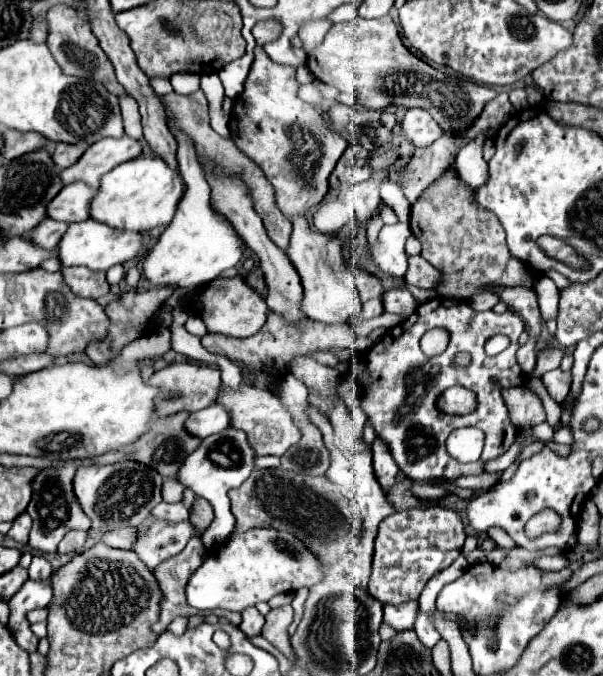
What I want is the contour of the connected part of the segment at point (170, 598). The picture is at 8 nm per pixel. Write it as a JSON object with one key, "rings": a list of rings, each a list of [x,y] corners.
{"rings":[[[195,536],[183,550],[183,554],[177,554],[165,562],[161,562],[155,570],[155,578],[161,586],[163,598],[159,602],[161,614],[159,620],[151,626],[155,634],[161,634],[167,630],[169,622],[175,616],[193,616],[193,608],[185,600],[185,586],[189,576],[201,566],[203,562],[203,542],[201,536]]]}

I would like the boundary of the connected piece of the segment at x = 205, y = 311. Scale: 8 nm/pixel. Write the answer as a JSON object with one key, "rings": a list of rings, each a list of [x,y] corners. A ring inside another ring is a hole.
{"rings":[[[241,276],[237,278],[217,278],[209,282],[203,290],[197,290],[187,300],[187,310],[203,316],[203,322],[211,334],[225,334],[225,336],[253,336],[257,334],[269,316],[269,306],[265,298],[251,288]]]}

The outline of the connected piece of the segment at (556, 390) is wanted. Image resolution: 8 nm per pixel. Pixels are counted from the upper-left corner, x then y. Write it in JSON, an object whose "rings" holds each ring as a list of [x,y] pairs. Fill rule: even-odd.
{"rings":[[[557,368],[557,370],[547,372],[541,380],[543,380],[549,396],[551,396],[557,404],[561,404],[563,398],[567,396],[569,386],[571,386],[571,372],[563,372],[563,370]]]}

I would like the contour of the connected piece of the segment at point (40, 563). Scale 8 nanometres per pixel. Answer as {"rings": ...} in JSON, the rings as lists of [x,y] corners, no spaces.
{"rings":[[[37,552],[37,554],[33,556],[31,566],[29,566],[29,578],[37,580],[37,578],[47,578],[47,576],[51,576],[51,574],[53,574],[53,568],[51,568],[49,560],[47,560],[43,554]]]}

